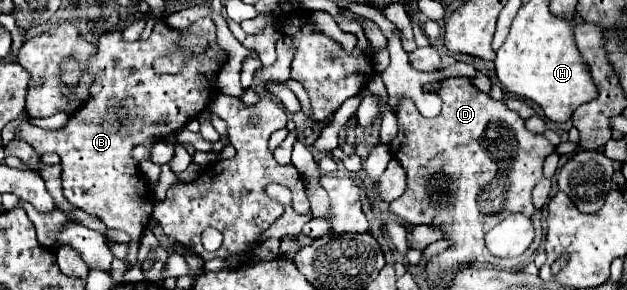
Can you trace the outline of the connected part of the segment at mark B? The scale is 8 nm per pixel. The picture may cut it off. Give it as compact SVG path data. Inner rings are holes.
M210 17L194 21L186 31L172 29L166 21L160 21L146 41L134 43L122 39L124 27L126 25L118 25L96 39L96 53L94 59L90 59L94 83L90 85L90 97L82 105L82 111L74 111L66 125L56 131L22 123L16 129L16 135L32 145L38 155L50 151L60 155L64 197L70 205L102 219L110 229L122 229L130 235L126 265L132 267L136 263L142 231L146 229L154 207L154 191L148 179L144 179L140 163L132 157L132 149L146 141L158 141L178 133L184 129L186 121L208 109L216 93L220 93L216 77L222 67L214 63L214 55L226 55L226 51L216 43L216 27ZM190 33L204 33L210 45L214 45L214 53L208 51L206 55L194 57L178 75L156 75L152 61Z

